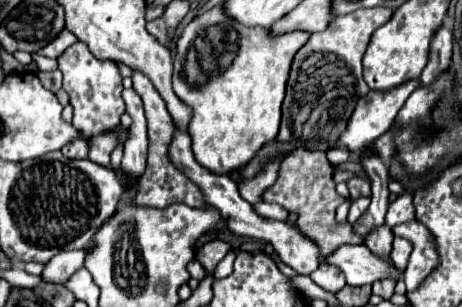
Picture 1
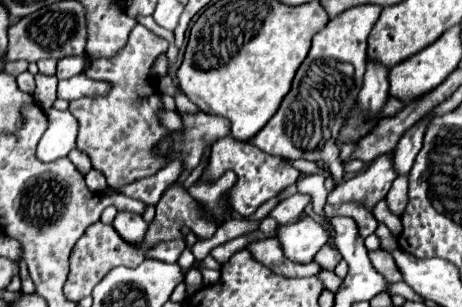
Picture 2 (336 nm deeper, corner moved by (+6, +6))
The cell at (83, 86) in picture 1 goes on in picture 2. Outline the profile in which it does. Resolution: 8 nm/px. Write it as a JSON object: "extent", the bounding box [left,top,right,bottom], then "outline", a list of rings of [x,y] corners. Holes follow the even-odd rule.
{"extent":[56,56,86,78],"outline":[[[66,56],[58,62],[58,72],[56,76],[58,78],[70,78],[70,76],[76,76],[84,70],[84,64],[86,64],[86,56]]]}

